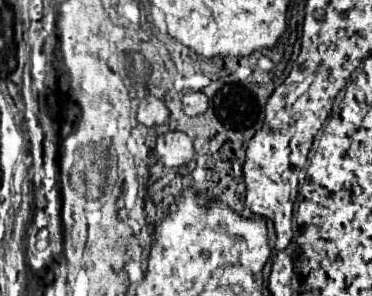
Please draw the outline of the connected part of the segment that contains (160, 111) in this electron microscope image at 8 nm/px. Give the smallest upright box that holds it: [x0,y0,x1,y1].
[137,96,169,126]

